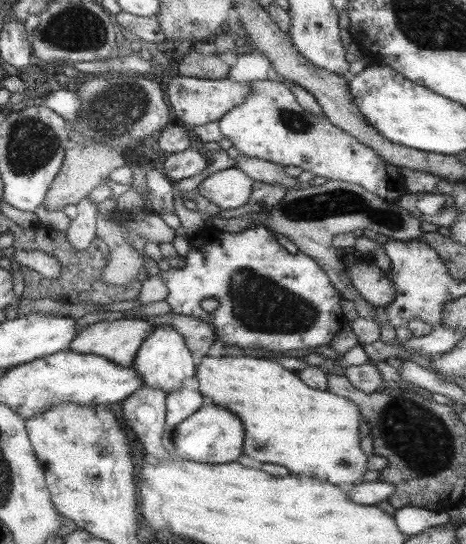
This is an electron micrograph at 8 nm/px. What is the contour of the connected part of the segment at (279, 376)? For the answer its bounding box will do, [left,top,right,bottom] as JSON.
[195,356,368,490]

